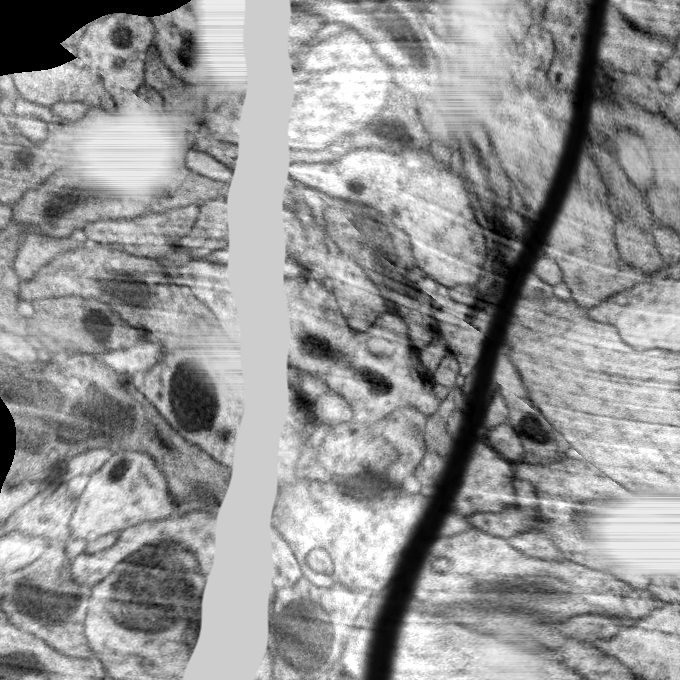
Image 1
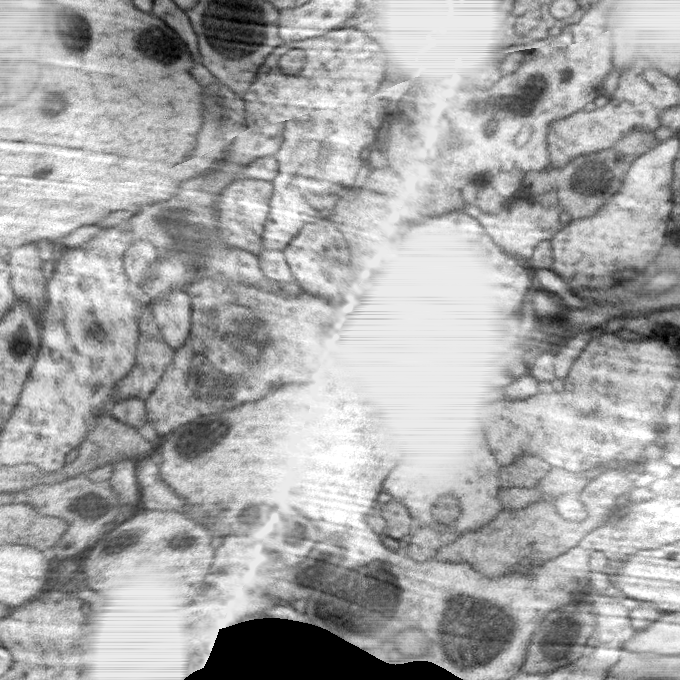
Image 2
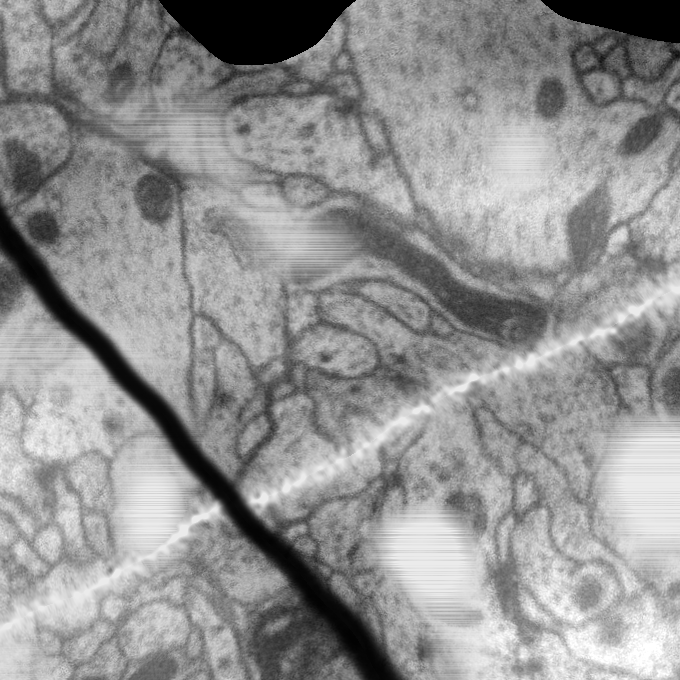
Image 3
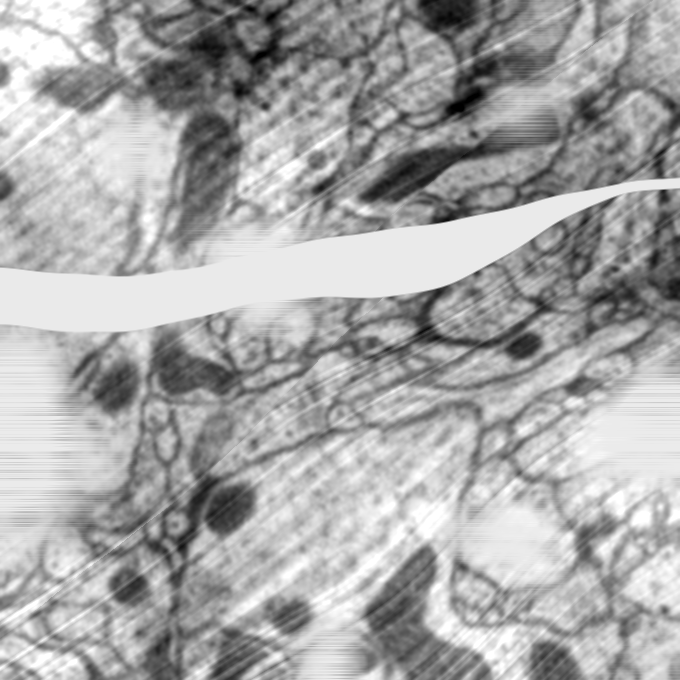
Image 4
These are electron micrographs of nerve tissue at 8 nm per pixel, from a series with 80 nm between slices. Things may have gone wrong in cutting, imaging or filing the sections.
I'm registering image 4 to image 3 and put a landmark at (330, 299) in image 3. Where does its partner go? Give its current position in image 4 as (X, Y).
(242, 357)

